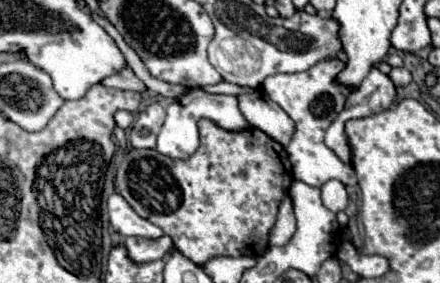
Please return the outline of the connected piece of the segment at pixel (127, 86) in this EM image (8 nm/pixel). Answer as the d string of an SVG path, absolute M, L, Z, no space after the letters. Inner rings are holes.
M125 66L121 72L113 74L113 76L107 76L101 80L103 86L109 86L109 88L121 88L121 90L135 90L135 92L145 92L147 86L141 82L141 80L129 80L127 78L127 70L129 66Z

